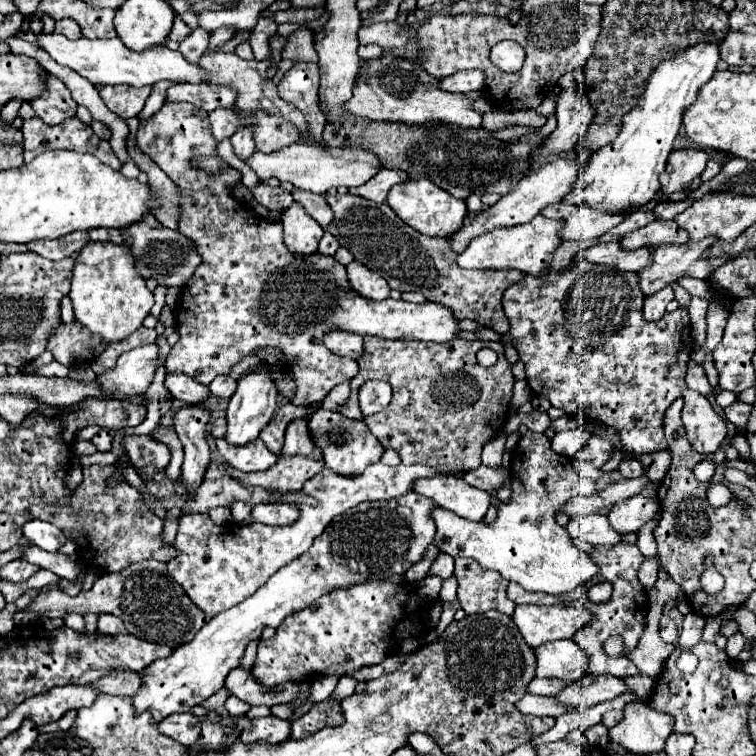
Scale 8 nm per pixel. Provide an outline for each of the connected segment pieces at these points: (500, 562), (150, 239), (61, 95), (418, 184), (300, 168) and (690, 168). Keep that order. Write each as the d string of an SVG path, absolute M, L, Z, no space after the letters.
M527 431L519 443L515 445L513 453L511 453L511 501L509 503L501 503L497 509L497 521L487 525L483 521L475 523L475 521L467 521L461 519L441 507L437 507L433 511L433 519L437 525L437 533L435 533L435 543L439 547L439 551L449 553L451 557L471 557L475 559L481 567L497 571L503 579L507 581L515 581L519 583L523 589L527 591L535 591L535 593L549 593L549 595L561 595L561 593L569 593L579 585L587 585L595 575L597 575L597 565L593 563L593 559L589 559L587 553L583 553L569 537L569 533L559 527L555 523L553 511L557 511L563 503L567 503L569 499L575 497L577 493L581 495L593 495L597 491L597 481L593 479L583 479L575 473L573 465L569 459L565 459L563 455L557 455L551 449L549 439L545 437L545 433L535 433L535 431Z
M147 215L143 221L127 227L127 233L133 237L133 243L129 245L129 249L135 259L135 269L139 271L139 275L143 275L145 281L155 279L157 285L163 285L167 289L169 287L181 289L187 285L197 265L201 265L201 255L197 253L195 243L189 237L181 235L179 229L173 231L163 227L153 215Z
M49 75L47 79L43 95L31 101L31 107L35 109L35 115L47 125L57 125L73 117L77 111L77 103L73 101L71 91L53 75Z
M427 179L405 181L405 183L395 185L389 191L387 203L401 221L405 221L409 227L413 227L429 237L451 237L453 233L457 233L461 229L463 219L467 217L465 201L453 199L453 195L449 195L447 191L441 191L433 181L427 181Z
M297 141L289 147L283 147L281 151L275 153L261 153L255 151L249 159L245 159L245 163L257 173L257 177L261 181L269 179L269 177L277 177L279 181L289 181L293 187L297 189L307 189L311 193L327 193L331 187L359 187L363 183L367 183L373 175L379 173L381 163L379 159L369 153L363 151L359 147L341 147L341 149L321 149L321 147L313 147L307 145L303 141Z
M677 149L669 155L669 163L661 173L661 193L671 195L683 191L705 169L709 155L703 149Z

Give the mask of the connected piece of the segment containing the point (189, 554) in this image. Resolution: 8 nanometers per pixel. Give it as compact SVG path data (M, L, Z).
M373 463L365 467L361 475L349 479L345 475L323 469L303 485L303 495L317 499L317 505L301 503L299 519L287 527L271 527L261 523L215 525L209 515L201 513L183 515L179 519L179 533L173 545L177 555L171 561L167 561L167 571L185 589L185 593L199 607L199 611L203 611L207 617L213 617L241 603L245 597L253 595L253 591L257 591L257 587L261 587L261 583L265 583L265 579L269 579L269 575L273 575L277 567L283 567L285 563L305 553L311 547L313 539L317 539L317 535L325 531L325 527L331 523L333 517L345 513L357 503L389 501L401 497L409 493L411 485L421 477L433 477L433 475L461 477L463 473L465 471L461 471L461 467L457 467L455 471L439 471L435 467L427 467L421 463L415 465L401 463L397 467Z

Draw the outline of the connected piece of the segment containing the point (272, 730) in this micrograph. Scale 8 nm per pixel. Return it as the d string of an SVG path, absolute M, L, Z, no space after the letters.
M269 715L269 717L251 719L251 727L247 727L241 733L241 741L243 743L257 743L257 741L281 743L287 741L289 735L291 735L291 723L287 719Z

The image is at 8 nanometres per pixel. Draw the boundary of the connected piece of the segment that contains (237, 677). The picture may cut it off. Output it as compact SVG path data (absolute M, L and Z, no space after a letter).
M241 667L233 669L227 675L225 689L231 695L235 695L237 699L249 703L251 707L255 707L255 705L273 707L277 703L289 703L299 693L299 685L297 683L287 683L281 691L279 689L265 689L265 687L261 687L255 681L251 671L243 671Z

